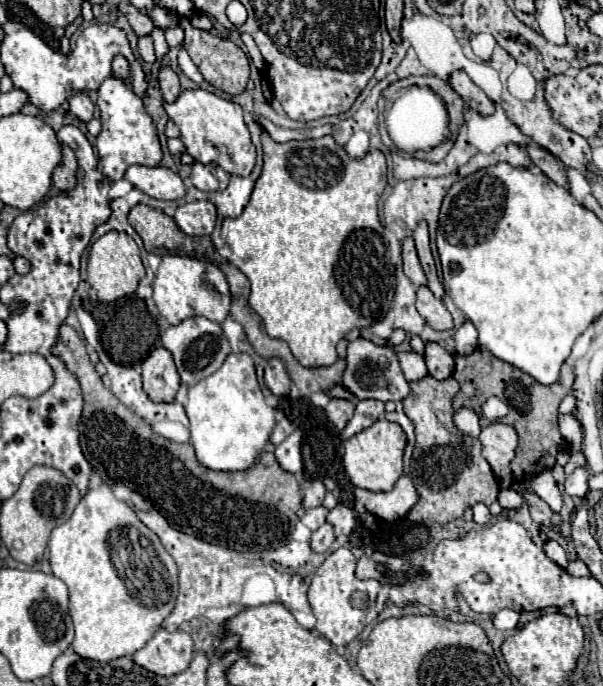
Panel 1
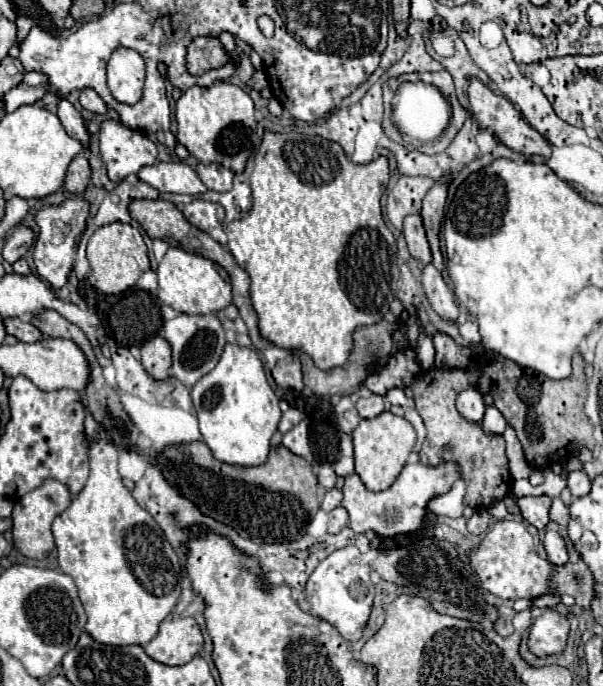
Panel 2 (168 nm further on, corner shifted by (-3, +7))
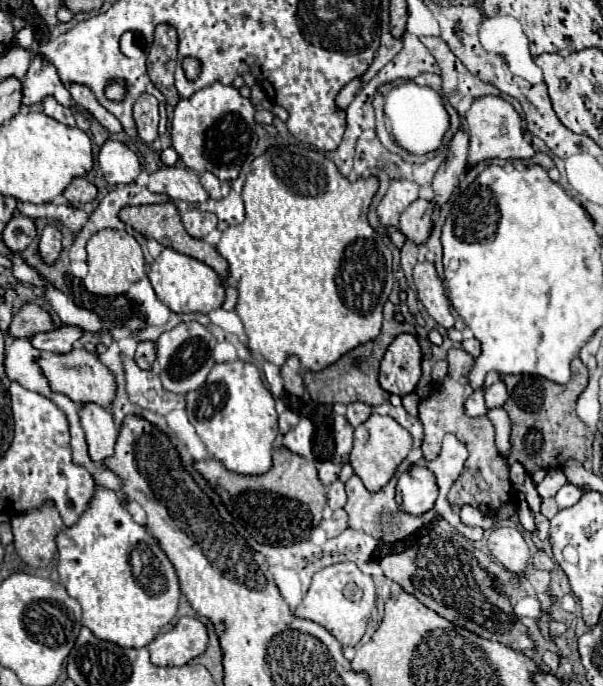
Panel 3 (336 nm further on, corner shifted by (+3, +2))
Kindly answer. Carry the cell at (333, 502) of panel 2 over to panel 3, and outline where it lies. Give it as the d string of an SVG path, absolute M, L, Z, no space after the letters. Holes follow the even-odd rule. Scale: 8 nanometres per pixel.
M333 482L329 488L327 488L327 506L331 510L337 510L337 508L343 508L347 502L347 496L345 496L345 486L343 482Z

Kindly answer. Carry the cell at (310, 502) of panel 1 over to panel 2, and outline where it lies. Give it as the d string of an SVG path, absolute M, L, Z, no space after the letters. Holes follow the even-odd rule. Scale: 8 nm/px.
M329 463L321 465L321 469L319 469L317 477L319 477L319 485L321 485L323 489L327 489L327 491L329 491L329 489L333 489L333 487L335 487L337 475L335 475L335 471L333 471L333 467L331 467Z

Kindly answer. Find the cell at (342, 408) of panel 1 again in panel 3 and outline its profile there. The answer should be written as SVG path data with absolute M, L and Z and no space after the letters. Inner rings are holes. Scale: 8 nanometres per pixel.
M334 415L333 438L335 444L334 460L345 460L353 442L353 426L345 416Z

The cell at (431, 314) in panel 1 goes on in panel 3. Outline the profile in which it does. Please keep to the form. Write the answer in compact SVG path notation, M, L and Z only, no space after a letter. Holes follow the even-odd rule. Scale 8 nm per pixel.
M421 262L413 268L413 280L417 286L417 296L429 316L443 328L453 328L455 320L449 310L449 300L445 296L445 288L435 272L431 262Z

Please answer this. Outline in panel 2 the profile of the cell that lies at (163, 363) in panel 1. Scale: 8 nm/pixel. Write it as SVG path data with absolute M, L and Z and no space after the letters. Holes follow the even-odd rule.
M153 337L141 347L141 363L145 371L155 379L169 377L171 369L171 345L163 337Z

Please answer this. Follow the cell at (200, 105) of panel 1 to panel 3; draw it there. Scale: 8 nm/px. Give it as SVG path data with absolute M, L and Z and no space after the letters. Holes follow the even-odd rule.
M219 82L197 90L191 98L179 100L171 120L171 142L179 158L187 168L201 172L213 172L219 180L235 180L247 154L255 150L255 106L249 98L243 98L233 86Z

